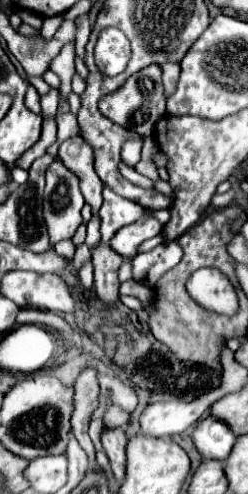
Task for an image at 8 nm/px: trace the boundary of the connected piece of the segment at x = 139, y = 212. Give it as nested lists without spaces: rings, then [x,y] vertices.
[[[103,187],[103,205],[99,209],[101,241],[109,241],[121,227],[135,223],[143,215],[153,215],[153,217],[157,217],[157,221],[161,221],[165,225],[170,219],[170,210],[151,211],[151,209],[145,209],[139,203],[127,201],[125,197],[119,197],[111,189]]]

